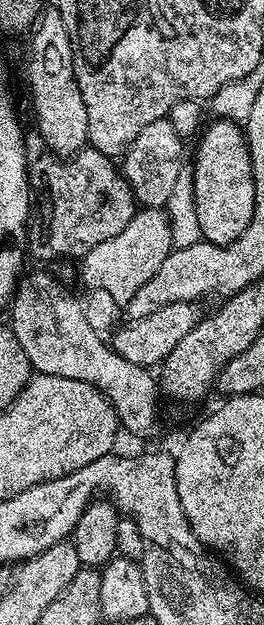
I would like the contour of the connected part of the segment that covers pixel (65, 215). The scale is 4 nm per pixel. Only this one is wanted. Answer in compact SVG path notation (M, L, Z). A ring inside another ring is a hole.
M85 147L63 160L55 155L43 155L31 162L33 174L44 173L44 181L48 184L48 201L52 204L52 214L48 217L48 253L52 257L76 257L83 259L98 243L106 243L106 239L114 239L126 223L136 214L138 202L132 193L128 180L111 157L102 155L102 151Z

